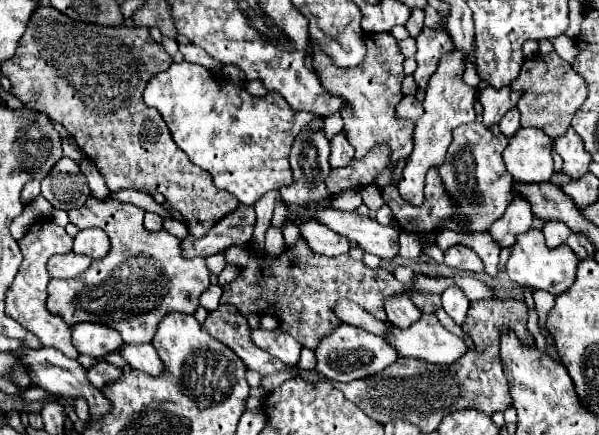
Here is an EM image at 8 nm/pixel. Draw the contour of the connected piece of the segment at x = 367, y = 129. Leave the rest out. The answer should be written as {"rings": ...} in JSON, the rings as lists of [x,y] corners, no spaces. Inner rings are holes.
{"rings":[[[364,33],[364,45],[366,45],[364,61],[350,69],[336,67],[332,59],[328,59],[328,55],[320,55],[320,51],[314,51],[312,59],[324,87],[332,95],[338,95],[340,99],[344,99],[344,103],[348,103],[348,107],[344,107],[340,115],[344,119],[344,133],[348,135],[348,141],[356,149],[356,157],[358,159],[364,157],[368,149],[374,147],[376,143],[390,143],[390,145],[400,143],[400,149],[392,149],[392,169],[394,169],[398,159],[402,157],[406,159],[412,153],[412,145],[414,145],[412,143],[414,123],[412,121],[406,123],[402,119],[396,119],[394,115],[394,107],[404,97],[400,89],[404,79],[404,71],[402,71],[404,55],[398,47],[398,41],[390,33],[380,33],[380,35]]]}

